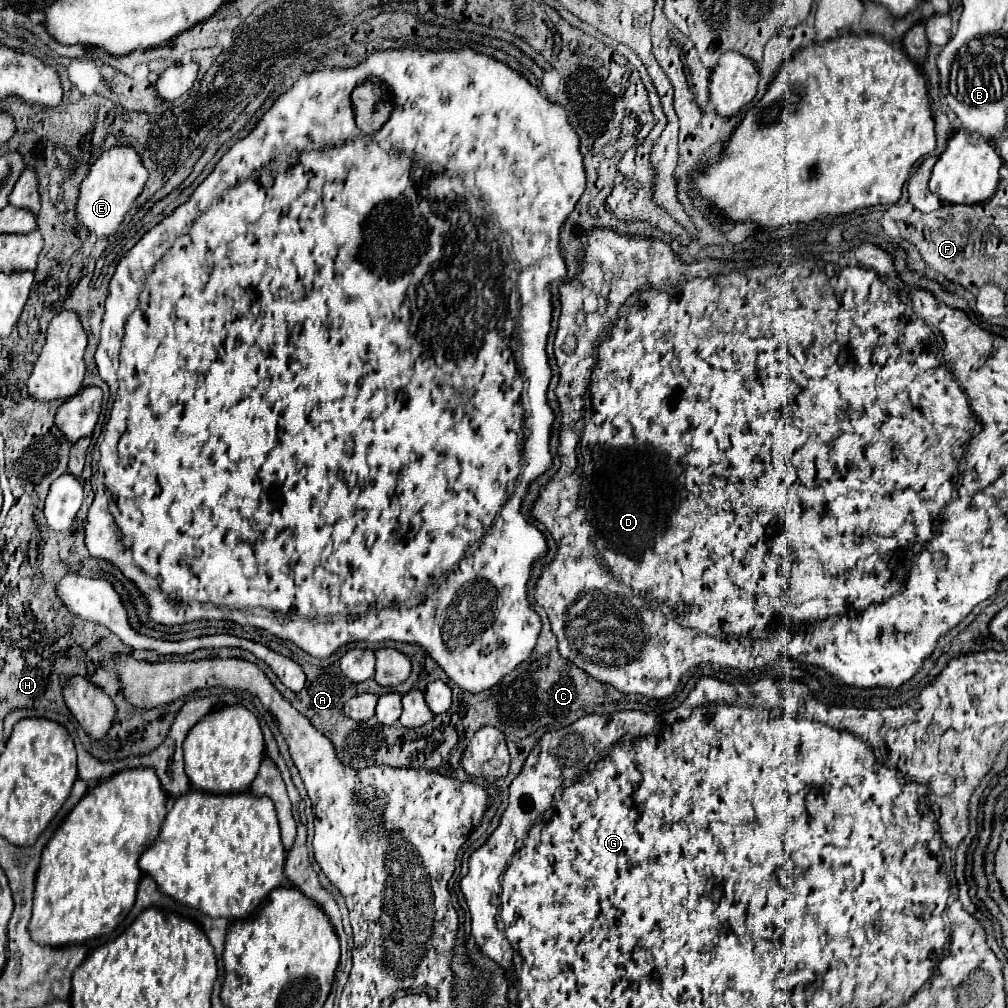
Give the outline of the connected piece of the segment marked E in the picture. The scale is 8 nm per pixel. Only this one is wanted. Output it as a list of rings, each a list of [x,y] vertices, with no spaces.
[[[117,146],[105,150],[89,168],[87,176],[79,186],[79,198],[75,206],[75,218],[95,232],[99,238],[111,236],[125,218],[125,212],[131,208],[135,198],[141,194],[147,182],[147,170],[139,154],[131,146]]]

